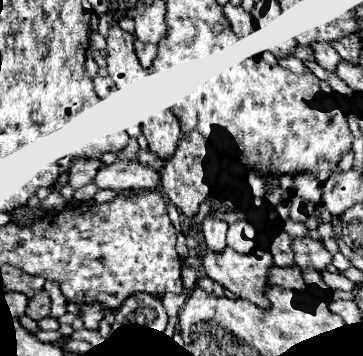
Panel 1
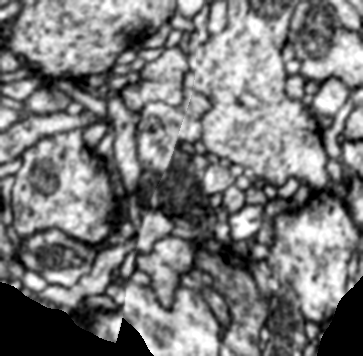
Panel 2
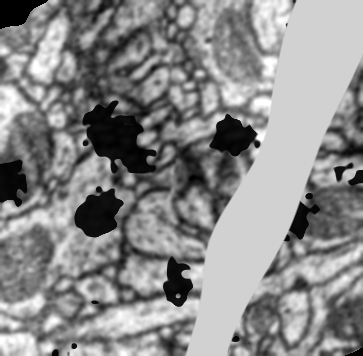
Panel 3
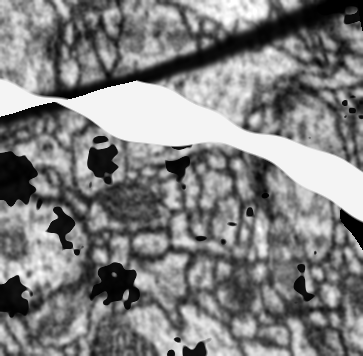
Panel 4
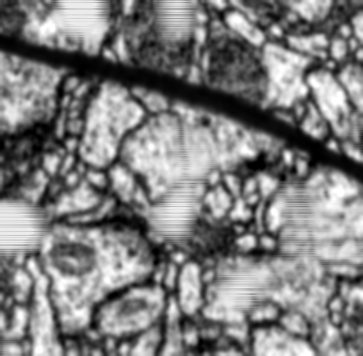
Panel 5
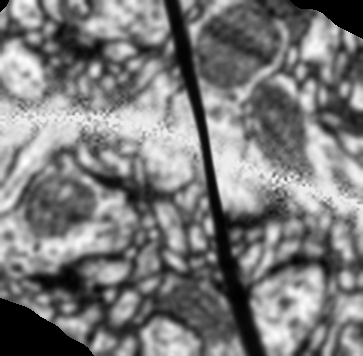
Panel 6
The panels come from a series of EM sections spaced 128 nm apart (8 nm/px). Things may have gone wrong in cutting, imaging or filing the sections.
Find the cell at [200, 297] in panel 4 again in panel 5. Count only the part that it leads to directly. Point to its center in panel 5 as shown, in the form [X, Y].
[293, 323]

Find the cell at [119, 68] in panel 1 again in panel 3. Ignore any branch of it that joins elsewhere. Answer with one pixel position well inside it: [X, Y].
[147, 273]

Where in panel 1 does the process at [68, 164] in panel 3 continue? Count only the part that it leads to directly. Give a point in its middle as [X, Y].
[241, 22]

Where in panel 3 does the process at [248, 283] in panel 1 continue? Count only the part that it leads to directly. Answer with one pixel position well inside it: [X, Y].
[275, 22]

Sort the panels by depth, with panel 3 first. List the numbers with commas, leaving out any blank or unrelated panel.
3, 6, 5, 2, 4, 1

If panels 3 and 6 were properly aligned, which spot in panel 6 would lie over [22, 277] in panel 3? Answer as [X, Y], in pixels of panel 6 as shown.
[222, 43]

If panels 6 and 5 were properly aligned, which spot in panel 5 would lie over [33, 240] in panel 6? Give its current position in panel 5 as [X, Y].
[86, 293]

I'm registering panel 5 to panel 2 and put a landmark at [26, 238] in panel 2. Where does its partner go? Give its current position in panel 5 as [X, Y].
[82, 316]

